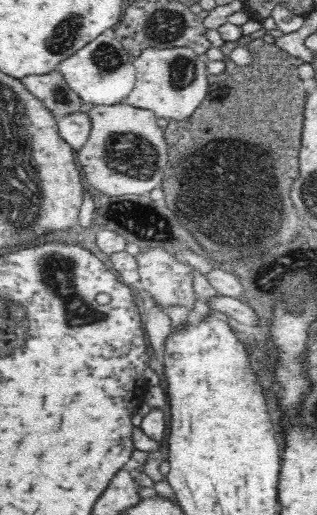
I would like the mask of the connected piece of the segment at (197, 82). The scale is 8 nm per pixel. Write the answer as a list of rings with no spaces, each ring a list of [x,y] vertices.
[[[188,47],[168,49],[146,48],[132,59],[136,71],[135,85],[124,102],[152,111],[158,118],[186,120],[202,104],[209,92],[206,55],[198,55]]]

